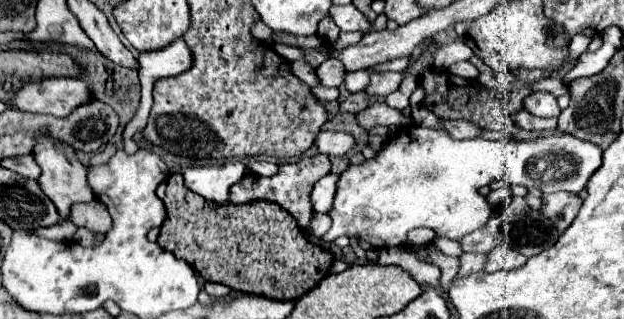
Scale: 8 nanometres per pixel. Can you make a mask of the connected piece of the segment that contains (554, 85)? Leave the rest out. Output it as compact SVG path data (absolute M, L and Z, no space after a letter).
M557 77L539 79L539 81L535 81L535 83L531 85L531 89L533 89L533 91L549 91L549 93L553 93L555 97L561 97L563 93L567 93L567 89L563 87L561 79L557 79Z

